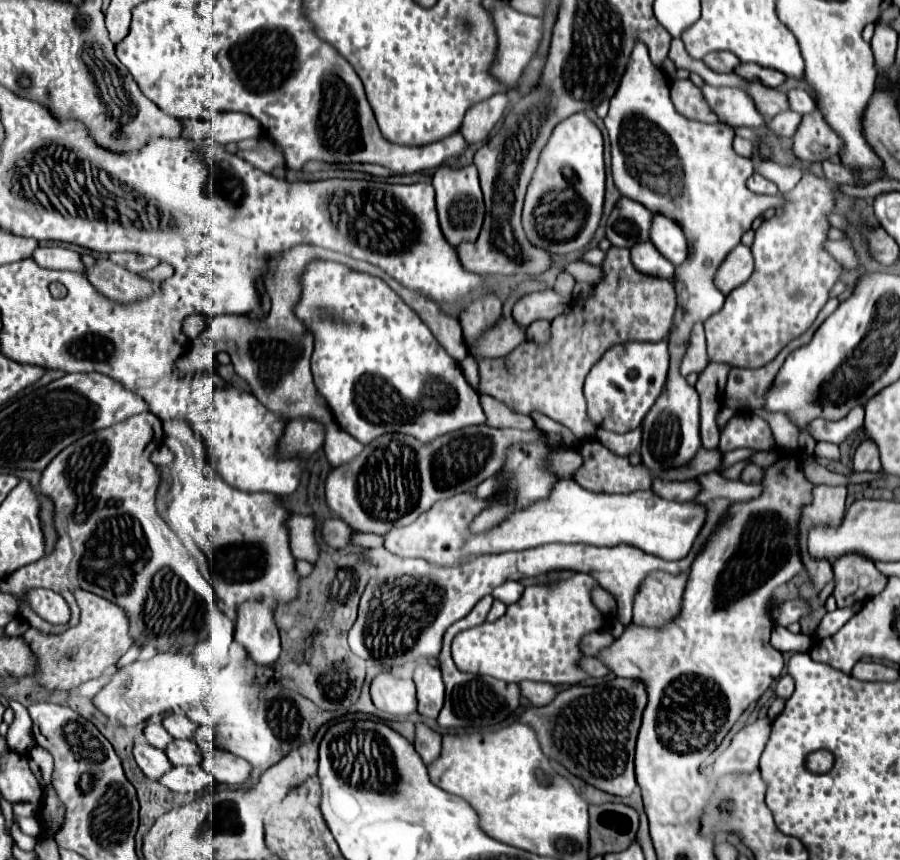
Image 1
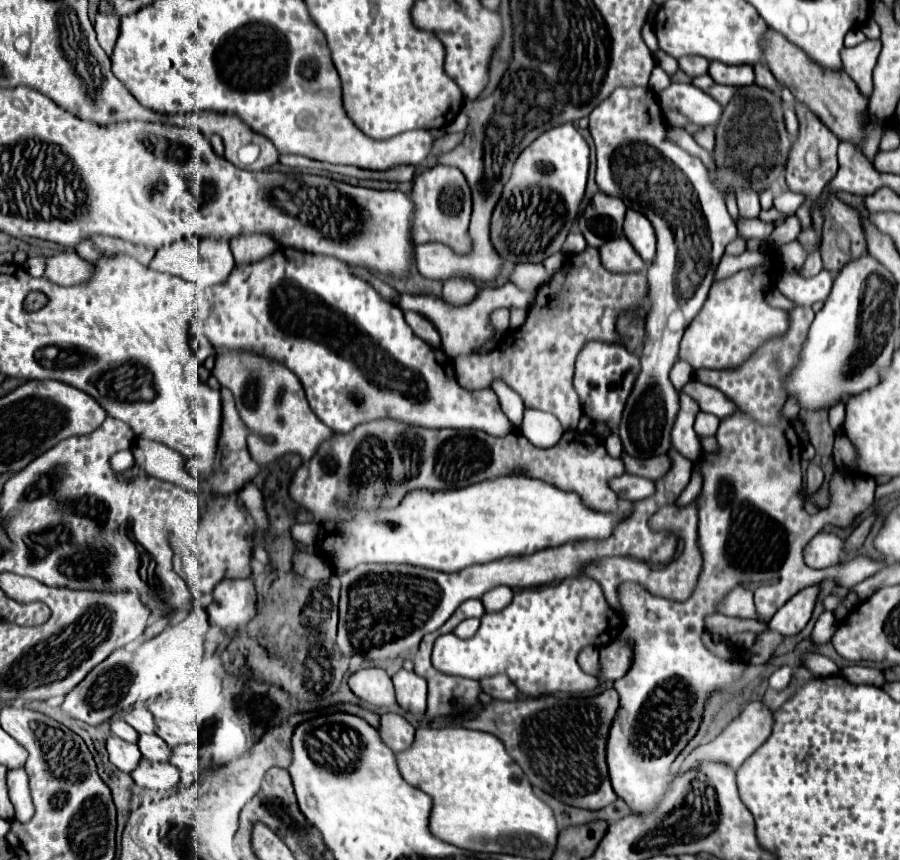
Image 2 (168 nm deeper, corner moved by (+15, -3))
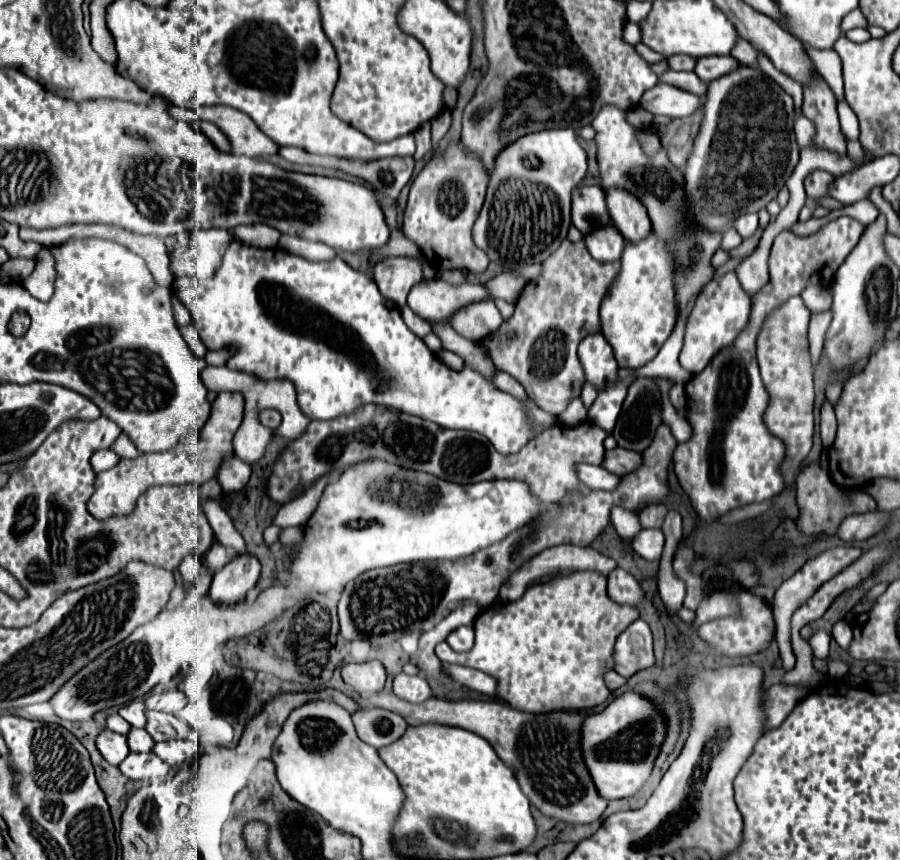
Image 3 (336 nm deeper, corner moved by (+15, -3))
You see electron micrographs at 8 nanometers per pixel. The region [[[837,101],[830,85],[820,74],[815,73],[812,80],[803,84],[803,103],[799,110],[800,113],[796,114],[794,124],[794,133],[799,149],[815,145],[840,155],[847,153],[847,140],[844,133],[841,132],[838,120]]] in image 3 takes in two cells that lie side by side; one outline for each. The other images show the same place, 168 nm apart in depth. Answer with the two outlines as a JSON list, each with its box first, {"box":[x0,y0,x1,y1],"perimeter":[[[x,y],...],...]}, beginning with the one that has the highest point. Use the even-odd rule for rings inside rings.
[{"box":[799,73,847,155],"perimeter":[[[815,73],[812,80],[803,84],[803,103],[799,112],[816,127],[813,145],[844,155],[847,153],[847,140],[841,132],[837,101],[824,77]]]},{"box":[794,114,817,149],"perimeter":[[[796,114],[794,133],[797,138],[799,149],[813,146],[813,141],[817,134],[816,127],[814,127],[814,123],[804,117],[803,114]]]}]

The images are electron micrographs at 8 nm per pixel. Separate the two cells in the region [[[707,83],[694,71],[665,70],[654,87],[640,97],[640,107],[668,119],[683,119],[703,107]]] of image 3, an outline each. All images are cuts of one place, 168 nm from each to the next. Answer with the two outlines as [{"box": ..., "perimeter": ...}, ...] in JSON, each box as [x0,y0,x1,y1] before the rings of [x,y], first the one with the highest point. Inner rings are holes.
[{"box":[659,70,707,98],"perimeter":[[[665,70],[659,78],[659,82],[671,84],[681,90],[686,90],[695,96],[704,98],[707,92],[707,83],[700,80],[694,71]]]},{"box":[639,81,704,119],"perimeter":[[[658,81],[640,97],[639,105],[653,116],[683,119],[685,116],[693,115],[696,109],[702,108],[703,101],[704,98]]]}]

